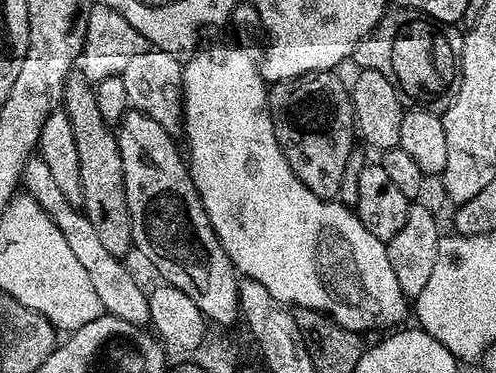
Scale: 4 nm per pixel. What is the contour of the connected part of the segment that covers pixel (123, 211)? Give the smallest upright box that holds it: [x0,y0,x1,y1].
[61,72,133,259]

